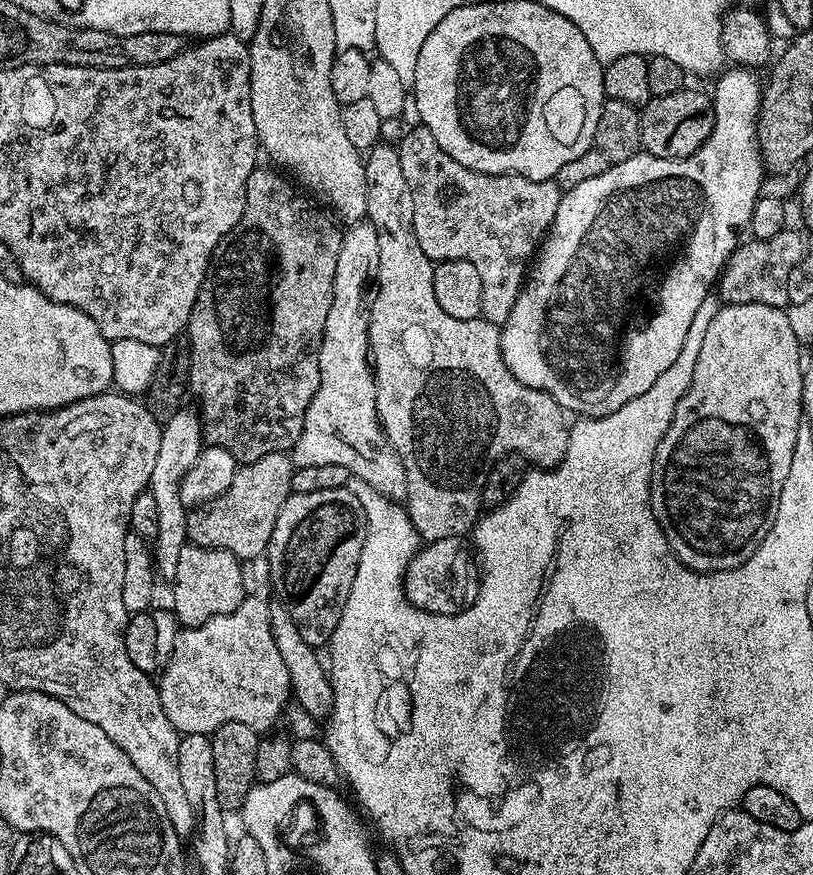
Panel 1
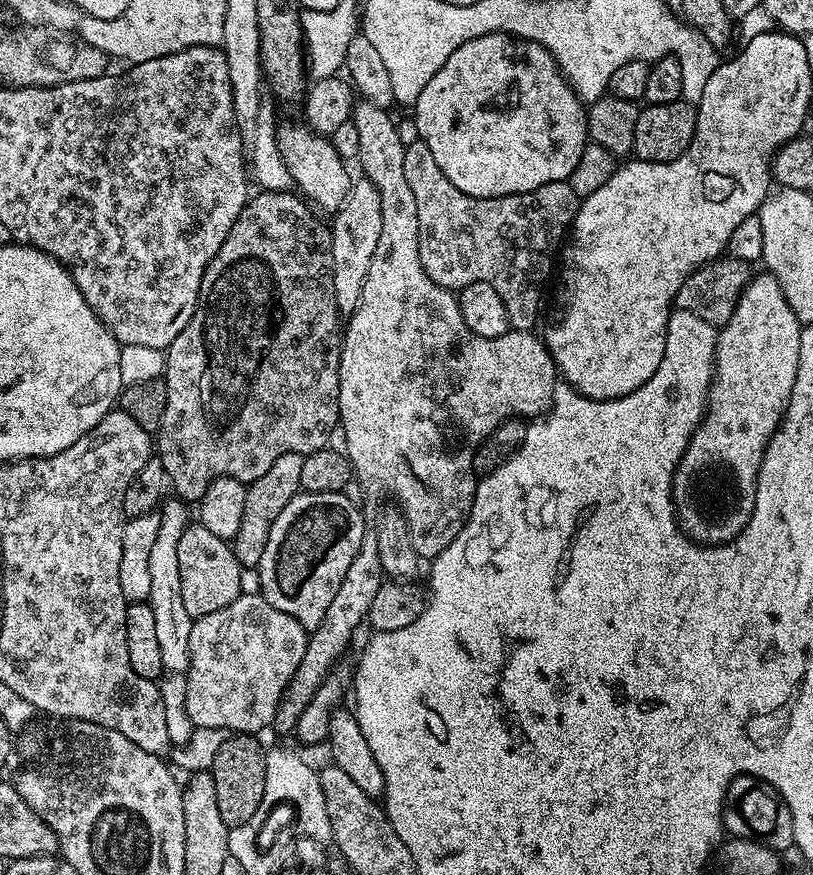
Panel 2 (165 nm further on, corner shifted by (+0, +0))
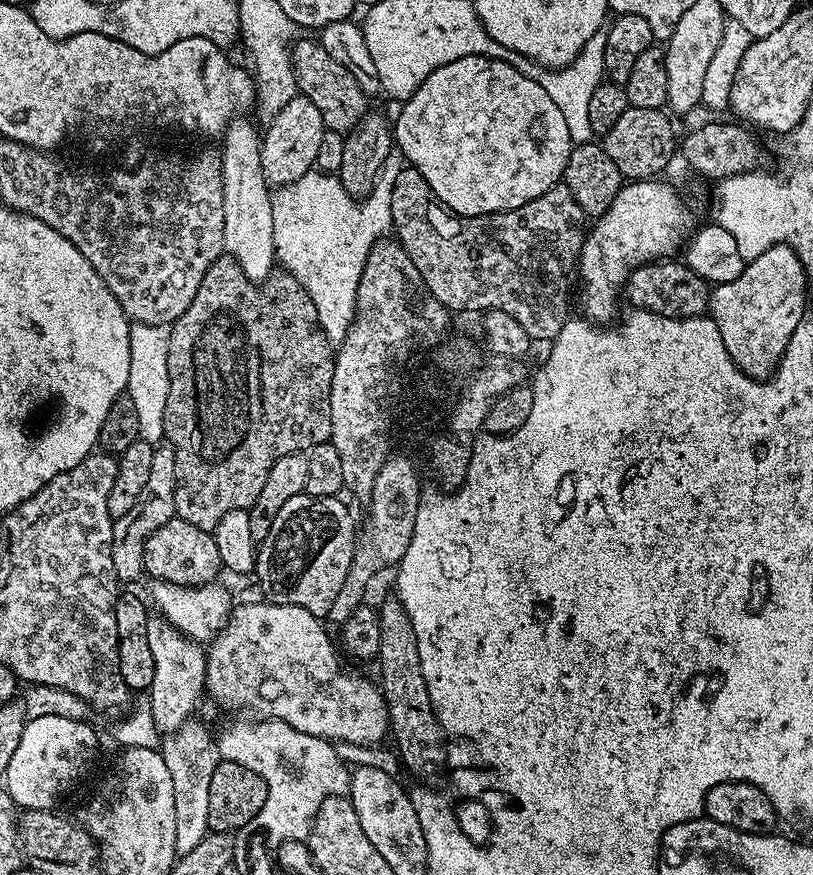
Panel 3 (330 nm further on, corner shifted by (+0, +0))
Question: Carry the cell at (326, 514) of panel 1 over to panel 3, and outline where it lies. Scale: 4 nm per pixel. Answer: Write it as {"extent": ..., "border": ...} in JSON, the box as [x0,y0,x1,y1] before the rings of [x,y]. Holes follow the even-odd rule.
{"extent":[254,494,358,617],"border":[[[301,494],[290,498],[270,534],[259,541],[254,576],[260,579],[260,588],[274,604],[293,604],[310,610],[310,614],[327,617],[342,582],[350,570],[358,543],[358,524],[352,521],[343,499],[334,496]]]}

